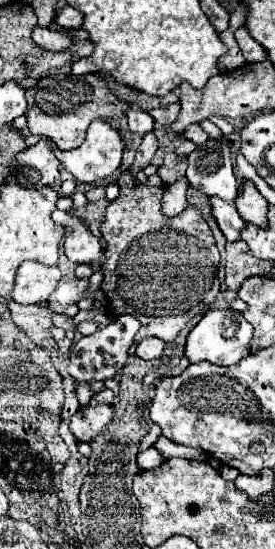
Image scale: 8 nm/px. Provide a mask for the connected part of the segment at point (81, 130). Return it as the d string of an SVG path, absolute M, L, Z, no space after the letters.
M95 74L85 76L49 76L37 82L33 88L25 90L27 96L27 128L31 134L51 138L59 150L73 150L81 146L85 132L93 118L105 118L115 128L119 126L119 118L131 108L129 104L117 100L113 92L107 88L105 80Z

